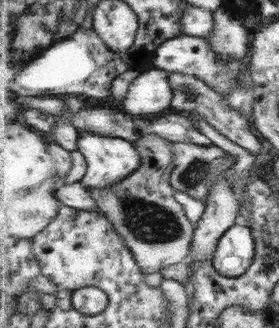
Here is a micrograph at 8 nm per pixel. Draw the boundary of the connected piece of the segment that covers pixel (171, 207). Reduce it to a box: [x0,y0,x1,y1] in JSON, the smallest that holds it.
[90,133,196,274]

